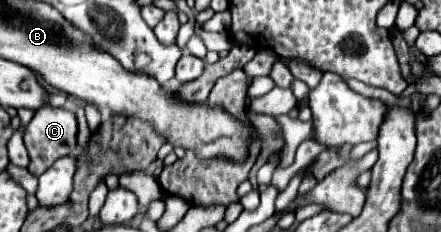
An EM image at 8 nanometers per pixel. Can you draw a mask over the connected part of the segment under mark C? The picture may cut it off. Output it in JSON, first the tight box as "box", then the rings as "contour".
{"box":[23,106,79,176],"contour":[[[45,106],[39,108],[35,112],[35,116],[31,118],[31,122],[25,126],[23,130],[23,140],[25,146],[29,150],[29,166],[27,170],[35,176],[43,174],[43,170],[49,170],[49,166],[53,166],[55,160],[71,154],[77,156],[79,146],[77,146],[77,118],[73,112],[63,110],[63,108],[53,108],[53,106]]]}

